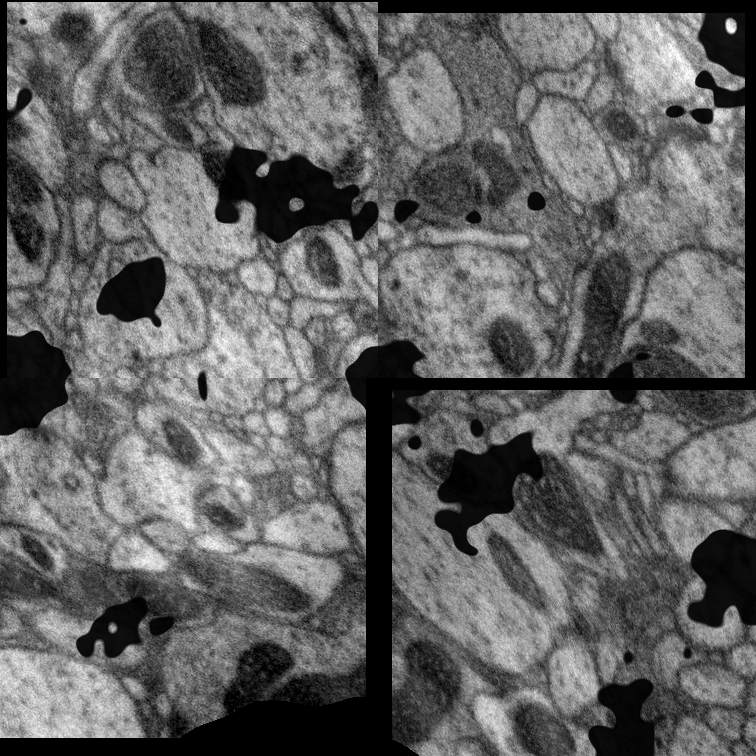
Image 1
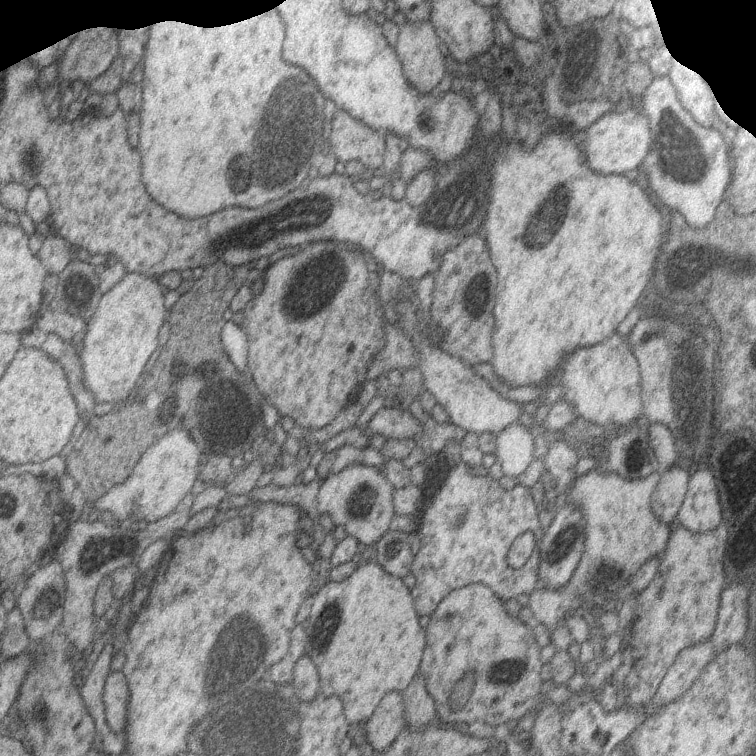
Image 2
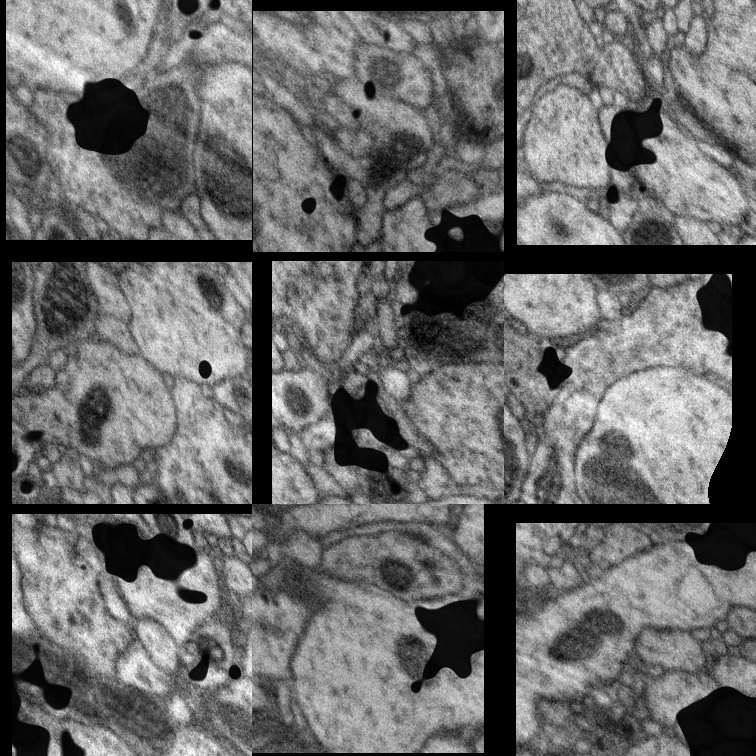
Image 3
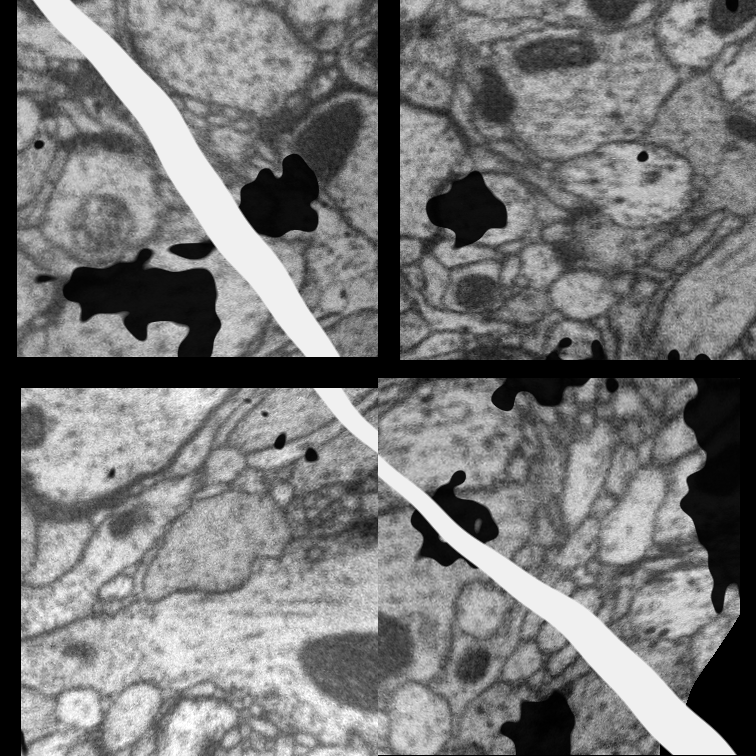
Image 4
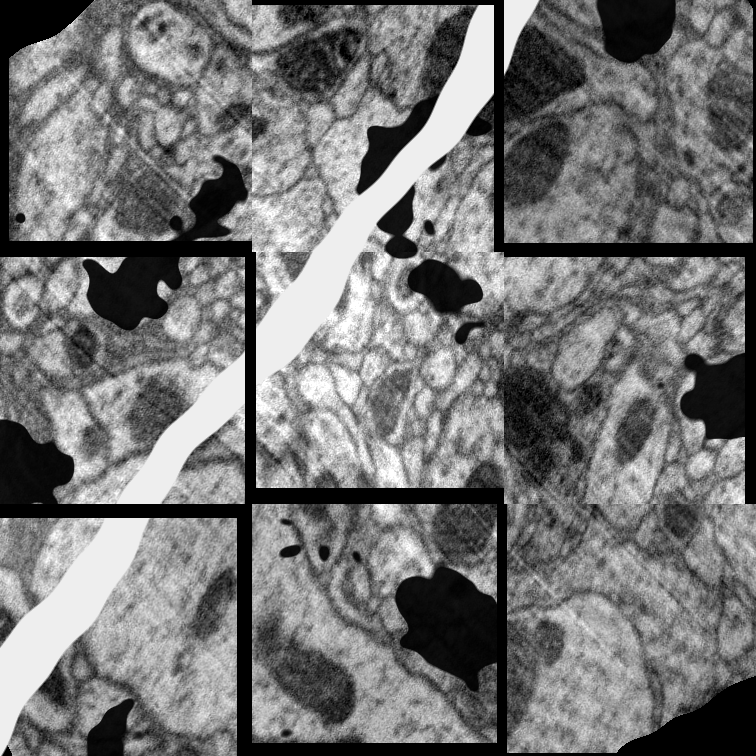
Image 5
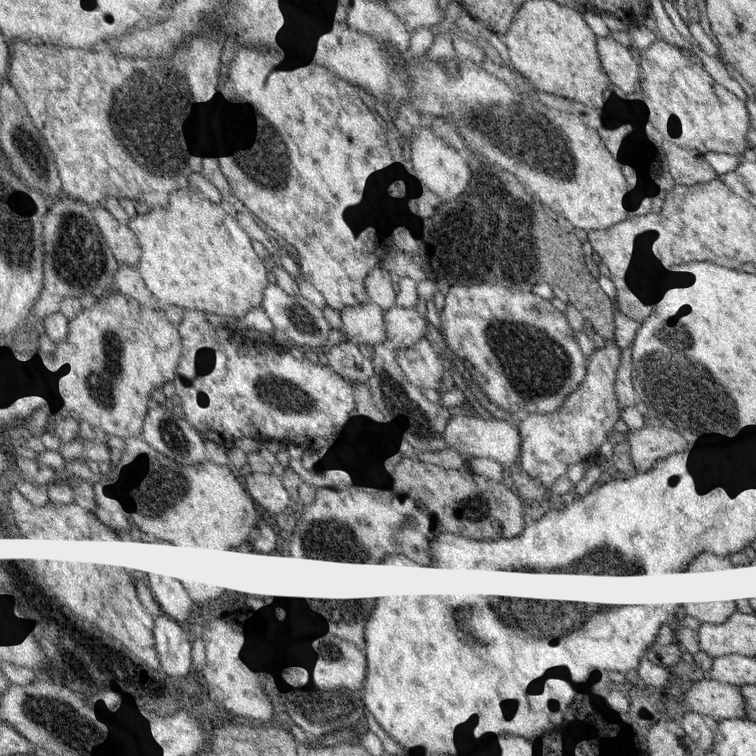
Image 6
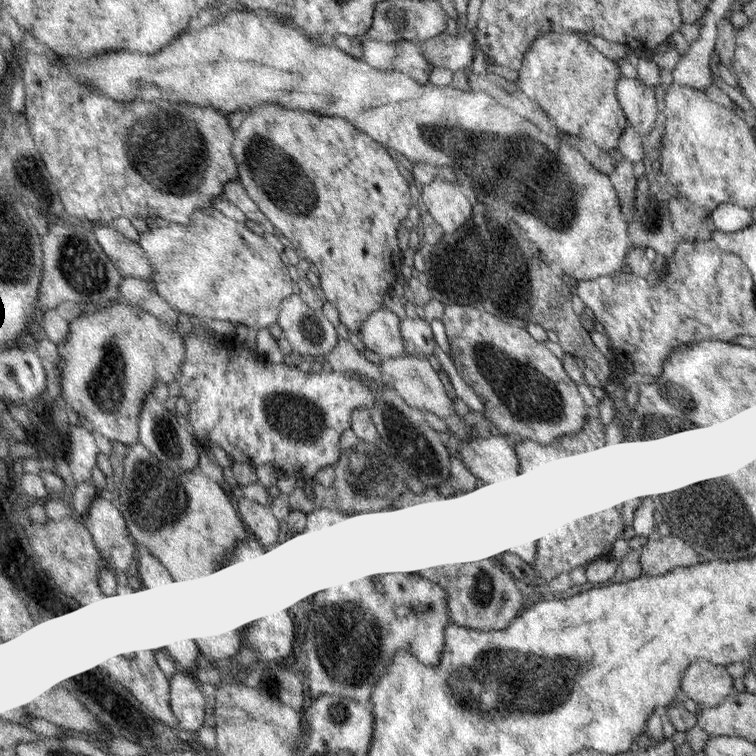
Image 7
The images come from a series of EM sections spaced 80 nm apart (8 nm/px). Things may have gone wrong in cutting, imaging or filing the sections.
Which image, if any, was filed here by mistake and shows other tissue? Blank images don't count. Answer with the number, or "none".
4

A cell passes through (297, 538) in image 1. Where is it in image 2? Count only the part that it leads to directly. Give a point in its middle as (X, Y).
(602, 382)

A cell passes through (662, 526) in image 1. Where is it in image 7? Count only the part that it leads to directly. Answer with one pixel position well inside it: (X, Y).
(708, 687)

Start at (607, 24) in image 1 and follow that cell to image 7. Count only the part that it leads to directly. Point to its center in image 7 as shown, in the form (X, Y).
(637, 101)

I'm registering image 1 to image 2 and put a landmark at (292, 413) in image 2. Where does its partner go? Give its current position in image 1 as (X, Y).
(408, 253)

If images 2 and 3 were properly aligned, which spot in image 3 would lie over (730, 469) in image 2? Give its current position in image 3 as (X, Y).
(151, 717)

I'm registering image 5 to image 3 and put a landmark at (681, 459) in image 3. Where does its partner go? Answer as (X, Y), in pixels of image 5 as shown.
(565, 717)

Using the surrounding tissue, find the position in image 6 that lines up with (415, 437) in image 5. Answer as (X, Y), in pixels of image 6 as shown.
(443, 400)

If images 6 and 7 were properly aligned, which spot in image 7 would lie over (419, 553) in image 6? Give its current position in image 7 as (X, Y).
(420, 646)

